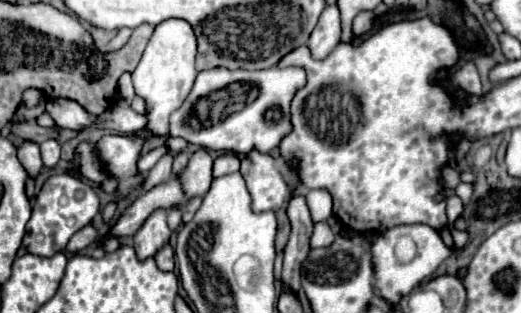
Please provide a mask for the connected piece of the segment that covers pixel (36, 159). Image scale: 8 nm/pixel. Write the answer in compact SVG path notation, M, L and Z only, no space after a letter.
M32 140L22 142L18 146L18 160L30 176L38 176L38 172L42 168L42 160L40 160L40 148L36 142L32 142Z

